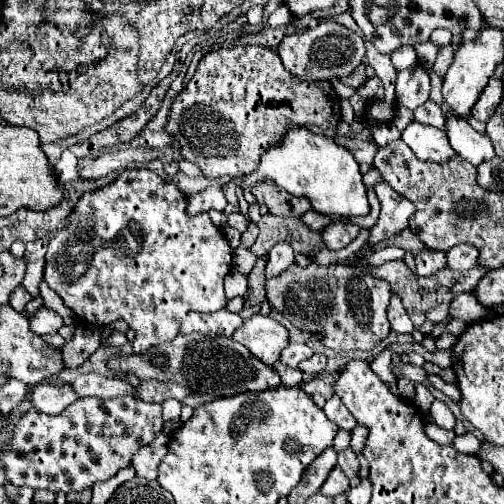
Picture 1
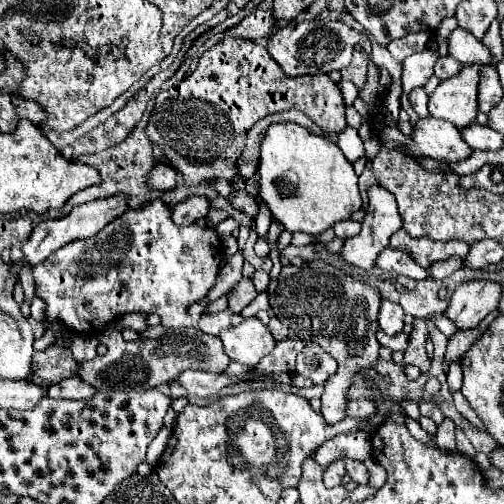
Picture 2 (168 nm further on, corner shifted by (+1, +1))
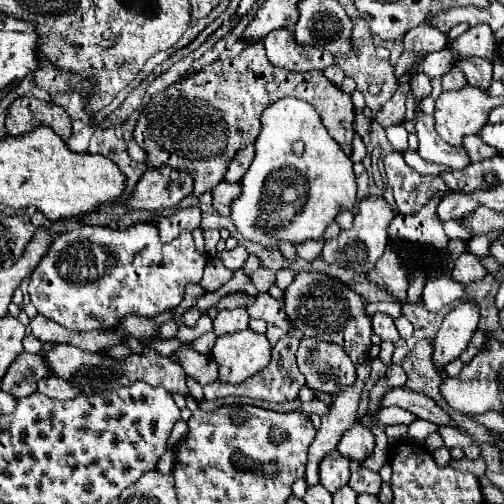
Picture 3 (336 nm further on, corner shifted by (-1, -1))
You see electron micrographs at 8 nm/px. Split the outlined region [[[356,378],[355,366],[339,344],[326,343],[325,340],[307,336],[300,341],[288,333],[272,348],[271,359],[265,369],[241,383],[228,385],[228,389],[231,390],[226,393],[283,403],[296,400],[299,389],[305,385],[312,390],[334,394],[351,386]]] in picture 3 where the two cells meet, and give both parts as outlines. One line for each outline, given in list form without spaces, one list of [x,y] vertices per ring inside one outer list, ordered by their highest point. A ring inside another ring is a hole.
[[[289,333],[281,337],[276,346],[272,348],[271,359],[267,367],[241,383],[228,385],[228,389],[231,390],[226,391],[227,395],[259,398],[267,400],[267,402],[274,401],[274,403],[296,400],[299,389],[306,385],[306,379],[296,363],[296,351],[299,344],[300,340]]]
[[[314,337],[301,339],[296,363],[312,390],[334,394],[351,386],[357,378],[354,364],[339,344]]]

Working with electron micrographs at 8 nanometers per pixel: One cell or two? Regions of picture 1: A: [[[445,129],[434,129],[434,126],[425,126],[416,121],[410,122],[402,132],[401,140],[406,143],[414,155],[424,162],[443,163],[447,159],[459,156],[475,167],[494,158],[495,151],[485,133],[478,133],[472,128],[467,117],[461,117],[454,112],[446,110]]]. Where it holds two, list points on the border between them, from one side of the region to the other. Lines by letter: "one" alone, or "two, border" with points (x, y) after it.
A: two, border (445, 129), (446, 140), (456, 154)

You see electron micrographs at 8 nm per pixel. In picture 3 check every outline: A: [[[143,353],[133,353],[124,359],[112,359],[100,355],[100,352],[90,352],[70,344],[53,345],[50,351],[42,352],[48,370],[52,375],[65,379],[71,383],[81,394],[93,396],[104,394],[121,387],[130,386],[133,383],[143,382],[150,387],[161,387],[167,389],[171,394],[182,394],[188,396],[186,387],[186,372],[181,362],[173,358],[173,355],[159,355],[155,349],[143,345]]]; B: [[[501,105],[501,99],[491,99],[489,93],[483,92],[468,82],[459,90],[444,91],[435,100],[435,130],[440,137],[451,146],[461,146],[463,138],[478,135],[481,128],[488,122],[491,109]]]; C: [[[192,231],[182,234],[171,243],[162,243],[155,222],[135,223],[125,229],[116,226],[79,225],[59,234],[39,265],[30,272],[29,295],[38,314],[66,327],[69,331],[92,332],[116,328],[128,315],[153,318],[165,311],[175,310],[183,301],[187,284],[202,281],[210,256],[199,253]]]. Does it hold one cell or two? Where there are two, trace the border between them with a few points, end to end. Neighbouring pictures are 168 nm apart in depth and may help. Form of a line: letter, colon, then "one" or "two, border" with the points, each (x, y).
A: one
B: one
C: one

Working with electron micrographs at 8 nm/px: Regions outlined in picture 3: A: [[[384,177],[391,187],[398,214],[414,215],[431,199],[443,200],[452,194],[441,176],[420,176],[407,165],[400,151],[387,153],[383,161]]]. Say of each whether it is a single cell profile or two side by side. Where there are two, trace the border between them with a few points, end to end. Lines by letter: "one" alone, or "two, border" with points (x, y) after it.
A: one

